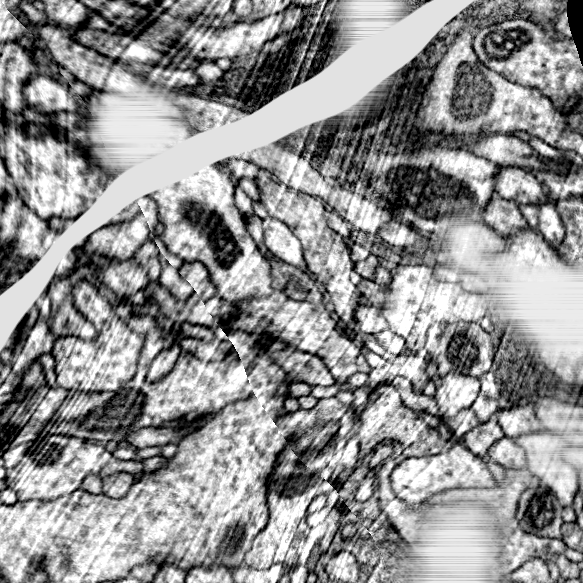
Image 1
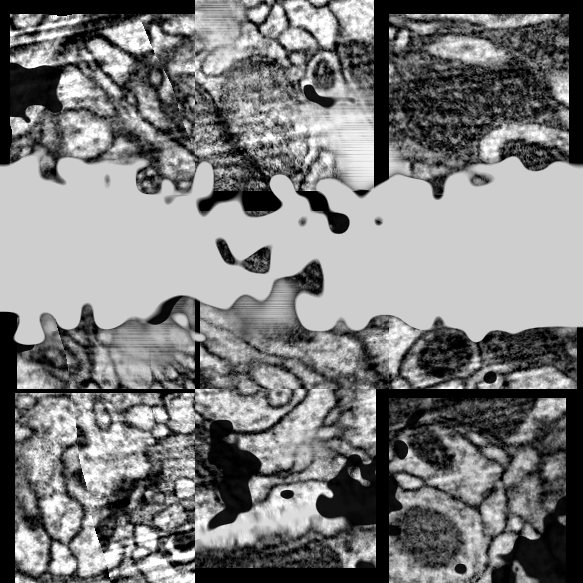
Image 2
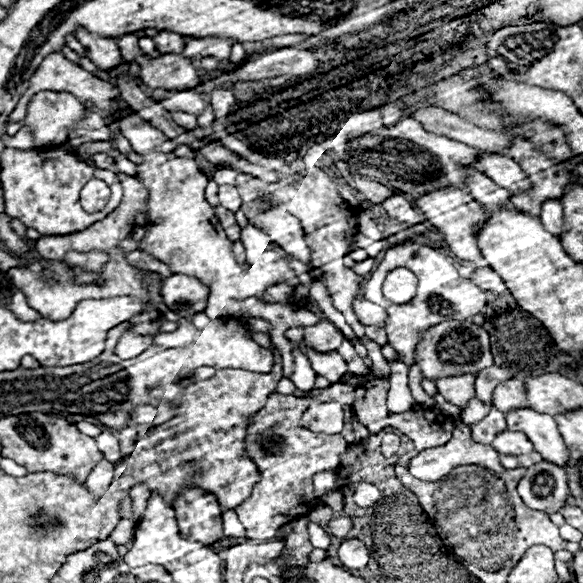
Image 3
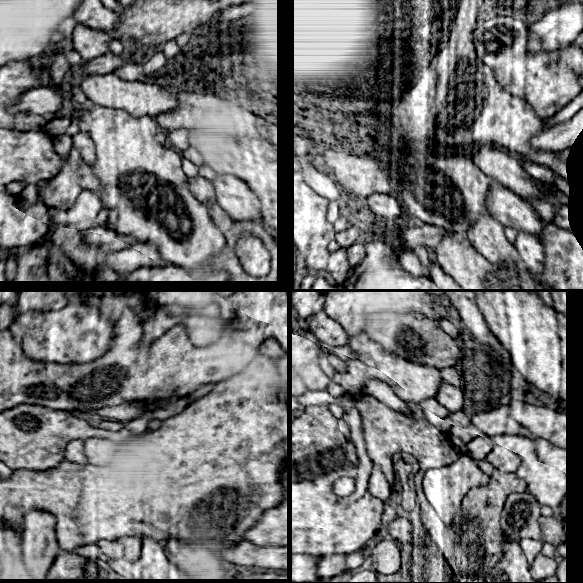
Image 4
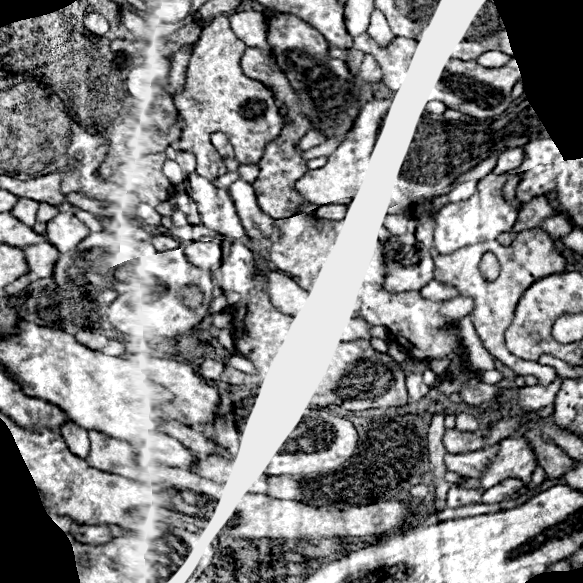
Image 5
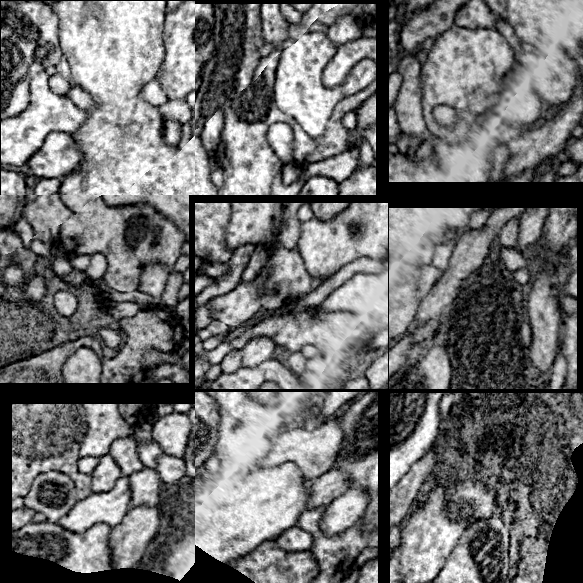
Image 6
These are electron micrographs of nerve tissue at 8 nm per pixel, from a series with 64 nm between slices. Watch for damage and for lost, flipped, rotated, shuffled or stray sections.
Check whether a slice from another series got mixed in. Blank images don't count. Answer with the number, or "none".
none

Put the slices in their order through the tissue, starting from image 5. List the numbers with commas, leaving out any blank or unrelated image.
5, 2, 3, 6, 1, 4

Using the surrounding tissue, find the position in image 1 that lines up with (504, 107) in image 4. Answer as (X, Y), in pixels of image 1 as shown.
(515, 102)

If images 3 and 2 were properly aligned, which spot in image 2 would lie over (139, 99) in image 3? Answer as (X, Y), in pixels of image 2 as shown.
(162, 120)

